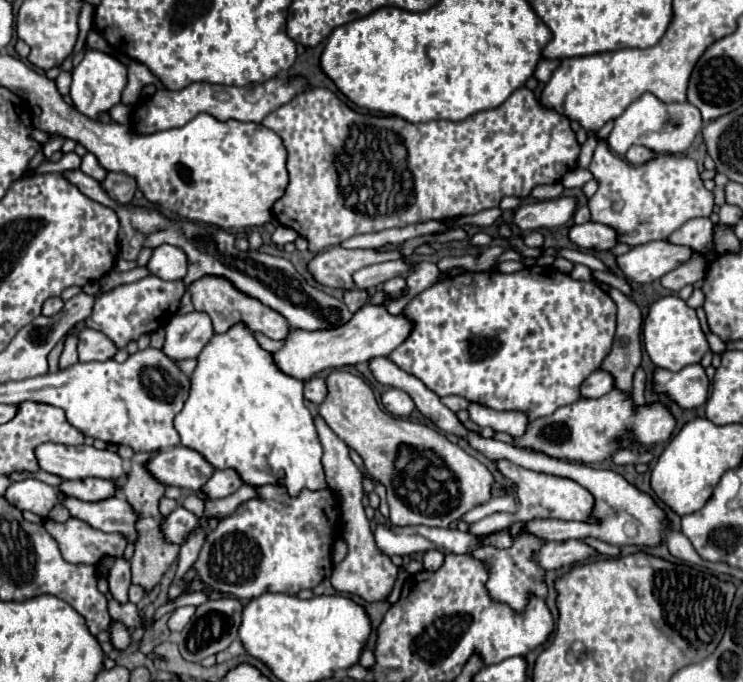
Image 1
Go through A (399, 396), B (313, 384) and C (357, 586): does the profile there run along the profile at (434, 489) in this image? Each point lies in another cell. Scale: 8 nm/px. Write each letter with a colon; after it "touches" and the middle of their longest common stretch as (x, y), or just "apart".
A: touches (395, 415)
B: touches (326, 391)
C: touches (333, 430)

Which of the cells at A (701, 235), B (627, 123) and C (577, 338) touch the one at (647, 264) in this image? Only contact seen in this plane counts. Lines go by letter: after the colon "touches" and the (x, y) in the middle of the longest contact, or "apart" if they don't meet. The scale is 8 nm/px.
A: touches (682, 244)
B: apart
C: apart

